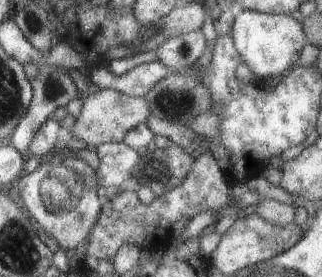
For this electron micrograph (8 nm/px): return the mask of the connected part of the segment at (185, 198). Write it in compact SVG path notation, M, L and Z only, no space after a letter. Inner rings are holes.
M207 151L205 155L201 155L195 161L195 169L191 171L191 175L185 179L185 183L181 187L175 187L173 191L165 193L163 197L155 197L155 201L151 205L143 205L135 191L123 191L113 199L109 197L107 207L101 215L99 227L89 235L91 243L87 247L87 253L95 255L97 259L107 259L107 257L115 259L127 241L147 247L147 245L155 243L155 229L163 227L163 235L171 235L173 225L179 219L183 219L183 217L193 219L195 215L205 213L205 211L221 211L223 207L229 205L229 197L231 197L231 181L225 179L223 169L219 167L219 163L211 155L211 151Z

